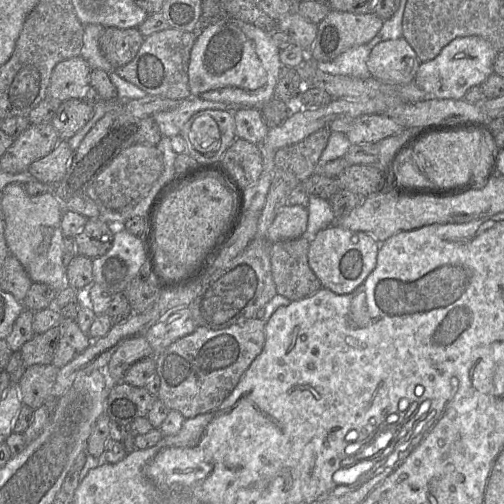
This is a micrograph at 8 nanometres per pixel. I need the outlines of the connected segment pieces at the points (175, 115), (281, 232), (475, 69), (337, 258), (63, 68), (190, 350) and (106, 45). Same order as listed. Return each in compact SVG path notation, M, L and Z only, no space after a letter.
M191 96L181 101L175 109L158 112L152 118L158 124L162 137L171 138L180 135L184 124L197 112L202 110L226 110L234 114L240 108L242 106Z
M300 205L284 206L268 228L266 240L274 244L303 236L308 225L308 210Z
M479 36L457 37L435 58L419 65L414 82L429 98L463 99L470 88L481 85L494 73L493 63L497 54L492 44Z
M339 225L320 230L310 241L308 263L322 287L344 295L357 289L375 269L381 243L363 231L354 231Z
M77 56L58 63L50 77L48 97L60 103L70 99L83 99L90 87L91 68Z
M249 318L221 330L197 327L191 334L173 342L160 354L154 356L156 374L160 378L157 398L169 410L181 413L184 419L194 418L218 408L236 387L253 360L263 350L266 339L266 322L263 318Z
M106 27L99 40L99 48L106 60L117 69L134 59L144 38L138 28Z

